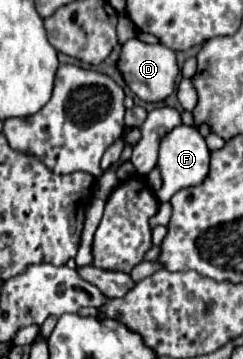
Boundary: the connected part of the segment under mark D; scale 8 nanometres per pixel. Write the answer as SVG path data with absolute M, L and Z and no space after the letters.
M130 39L122 45L122 53L120 53L120 61L118 61L118 71L122 73L126 85L130 87L130 91L140 97L146 103L160 103L164 101L168 95L172 95L174 87L176 87L176 77L180 73L178 61L176 61L176 53L160 43L156 45L148 45L142 43L140 39Z

